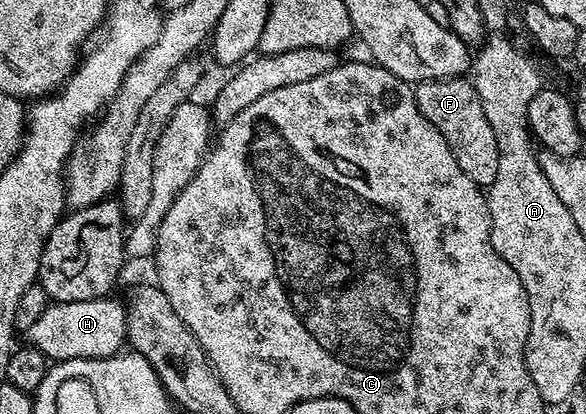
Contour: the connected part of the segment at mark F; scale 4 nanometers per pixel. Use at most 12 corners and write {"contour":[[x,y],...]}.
{"contour":[[429,80],[415,105],[461,170],[497,178],[497,138],[474,83]]}

